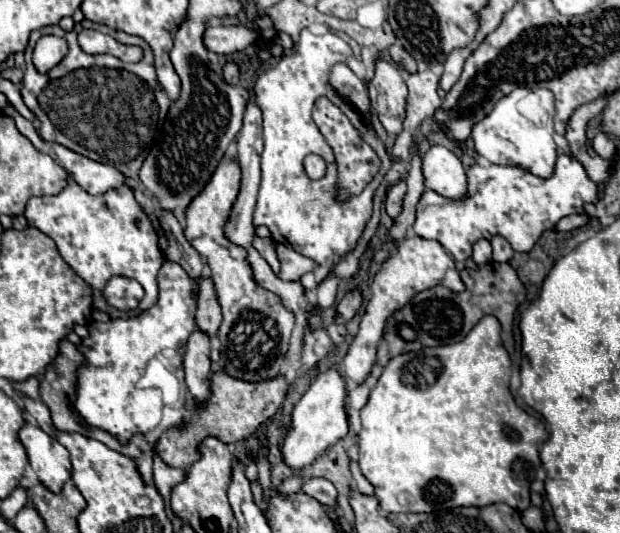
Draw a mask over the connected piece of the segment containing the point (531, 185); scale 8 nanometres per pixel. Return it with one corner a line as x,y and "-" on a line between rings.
566,153
558,155
556,167
554,167
554,173
550,175
550,179
536,177
522,167
512,167
512,165
482,167
478,163
468,167
466,175
468,175
466,197
446,199
442,195
438,195
436,191
426,189
424,195
418,201
416,221
414,221
416,235
420,235
424,239
438,241
454,257
454,261
466,261
472,255
472,245
478,239
488,239
490,241
494,235
502,235
512,245
514,251
530,251
534,247
534,243
540,239
540,235
548,229
554,229
554,225
562,217
574,215
574,213
584,213
584,203
594,203
598,199
598,185
594,181
590,181
584,167
574,157
570,157

